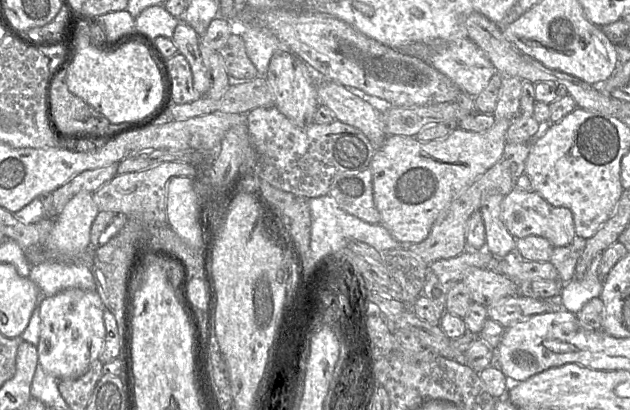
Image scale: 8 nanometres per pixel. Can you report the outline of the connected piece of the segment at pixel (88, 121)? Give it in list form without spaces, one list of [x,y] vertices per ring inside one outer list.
[[[68,65],[62,66],[51,76],[49,94],[52,113],[58,127],[74,139],[104,139],[125,132],[130,127],[119,128],[125,123],[111,123],[105,116],[71,93],[66,85],[65,77]]]

